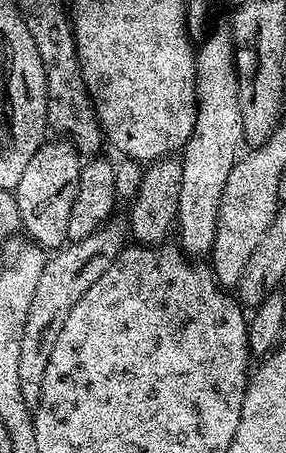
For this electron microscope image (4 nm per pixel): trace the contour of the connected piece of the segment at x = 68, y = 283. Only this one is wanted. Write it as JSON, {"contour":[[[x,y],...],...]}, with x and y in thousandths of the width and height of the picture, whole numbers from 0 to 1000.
{"contour":[[[416,477],[360,492],[339,512],[311,512],[283,530],[248,534],[189,554],[168,567],[157,592],[143,592],[143,611],[115,642],[115,662],[101,669],[101,700],[87,706],[87,733],[73,742],[73,779],[59,830],[73,857],[73,883],[115,909],[143,883],[143,848],[157,848],[157,812],[171,804],[171,784],[199,759],[199,740],[213,735],[213,715],[227,715],[241,689],[255,689],[269,662],[325,636],[329,623],[385,592],[395,574],[451,534],[451,499]]]}

